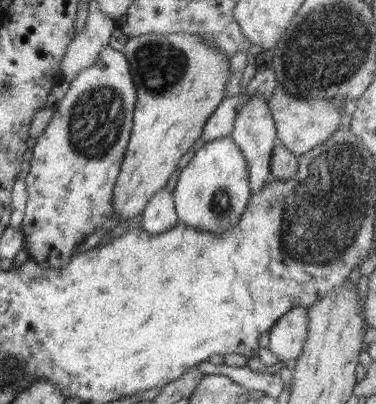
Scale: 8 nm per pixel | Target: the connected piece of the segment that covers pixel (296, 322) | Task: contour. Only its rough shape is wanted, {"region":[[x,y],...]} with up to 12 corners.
{"region":[[295,306],[271,327],[269,350],[285,363],[302,353],[307,308]]}

